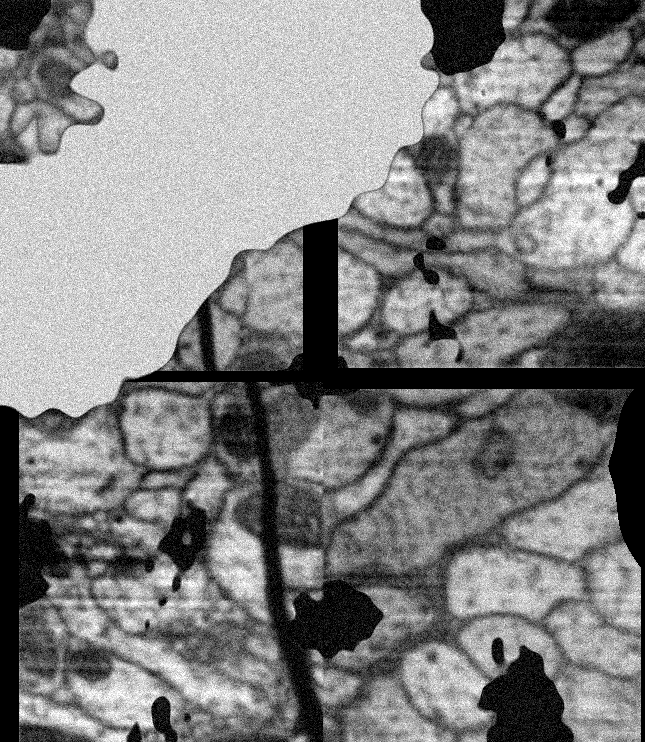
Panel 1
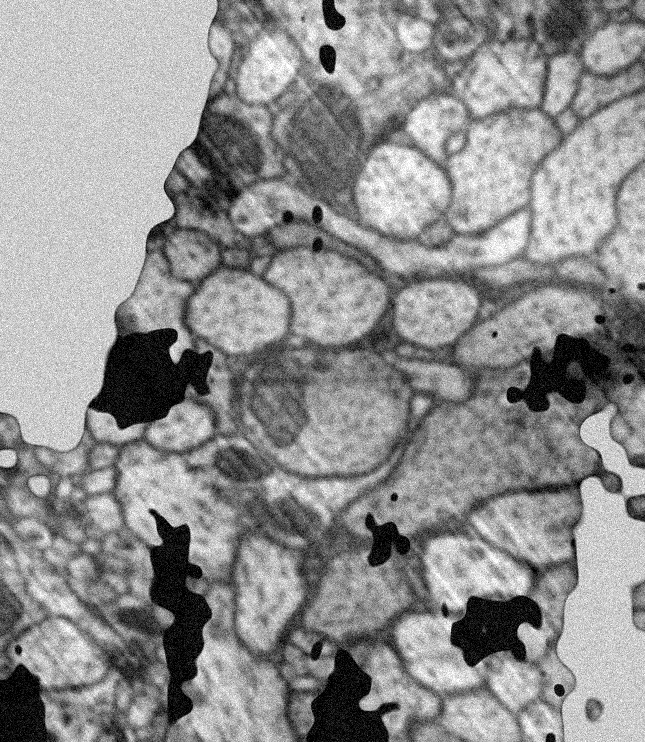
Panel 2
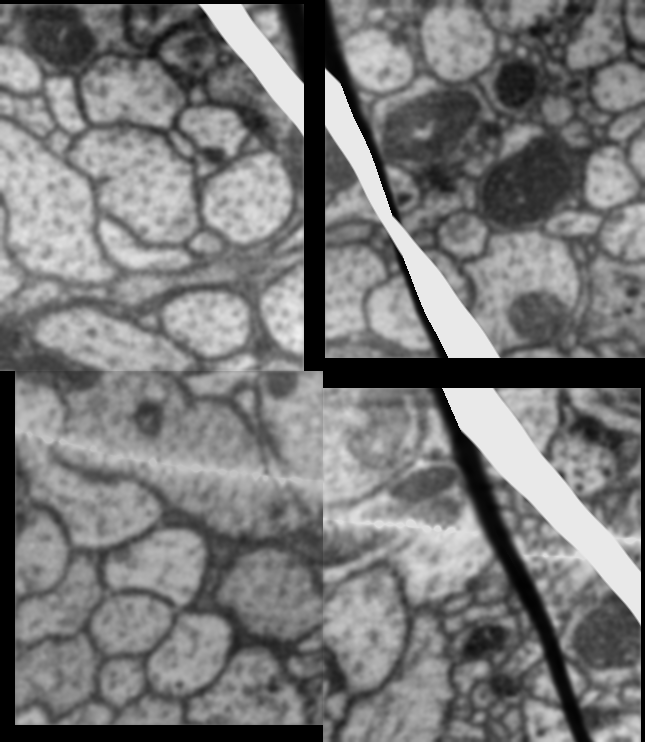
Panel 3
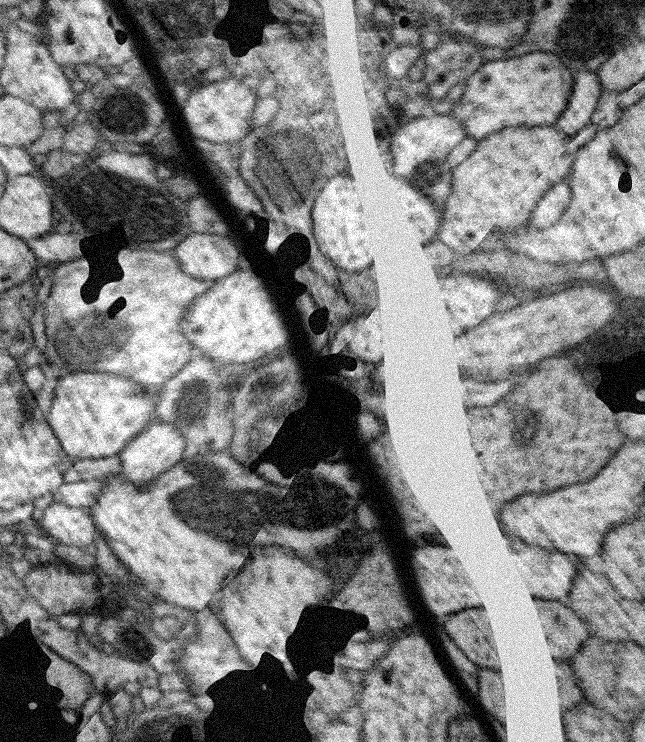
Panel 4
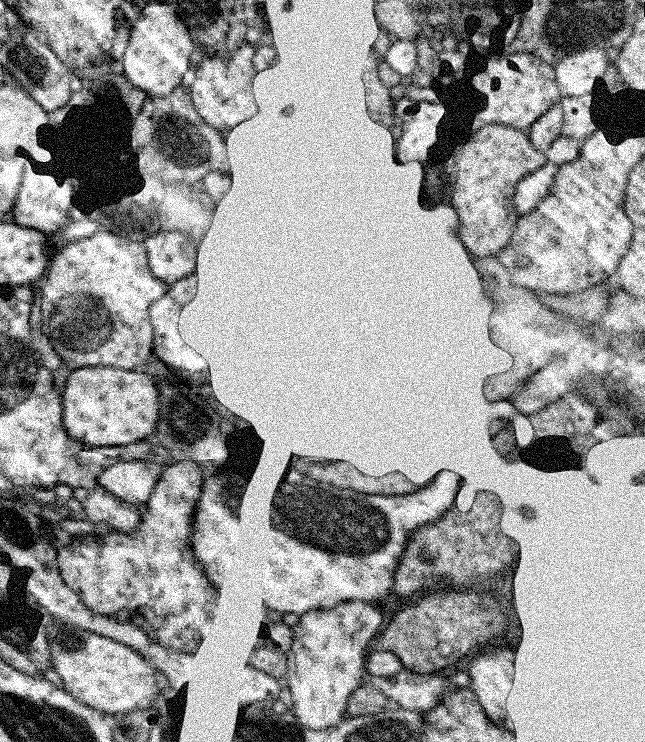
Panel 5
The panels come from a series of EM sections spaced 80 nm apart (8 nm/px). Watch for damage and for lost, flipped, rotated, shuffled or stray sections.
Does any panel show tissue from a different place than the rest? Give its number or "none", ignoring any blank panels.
none

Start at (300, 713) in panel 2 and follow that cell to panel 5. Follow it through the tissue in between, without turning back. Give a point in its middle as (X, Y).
(366, 701)

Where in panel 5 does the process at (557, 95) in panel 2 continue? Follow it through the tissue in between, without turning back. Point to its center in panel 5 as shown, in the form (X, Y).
(547, 128)

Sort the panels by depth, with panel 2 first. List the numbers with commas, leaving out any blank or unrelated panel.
2, 3, 4, 1, 5

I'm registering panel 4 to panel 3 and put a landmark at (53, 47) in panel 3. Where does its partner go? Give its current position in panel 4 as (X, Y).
(595, 37)

